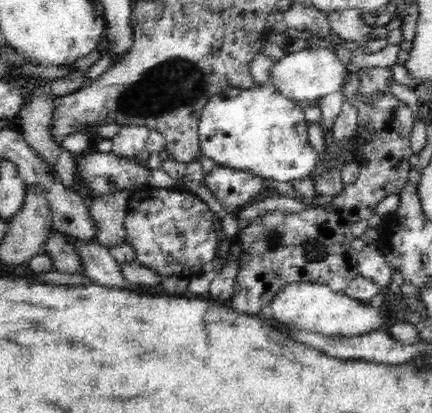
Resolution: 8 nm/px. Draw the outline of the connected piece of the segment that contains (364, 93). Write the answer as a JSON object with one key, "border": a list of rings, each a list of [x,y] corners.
{"border":[[[364,67],[360,69],[360,83],[358,83],[357,97],[367,103],[367,107],[372,105],[374,99],[382,99],[390,95],[388,81],[392,78],[390,68],[386,67]]]}

